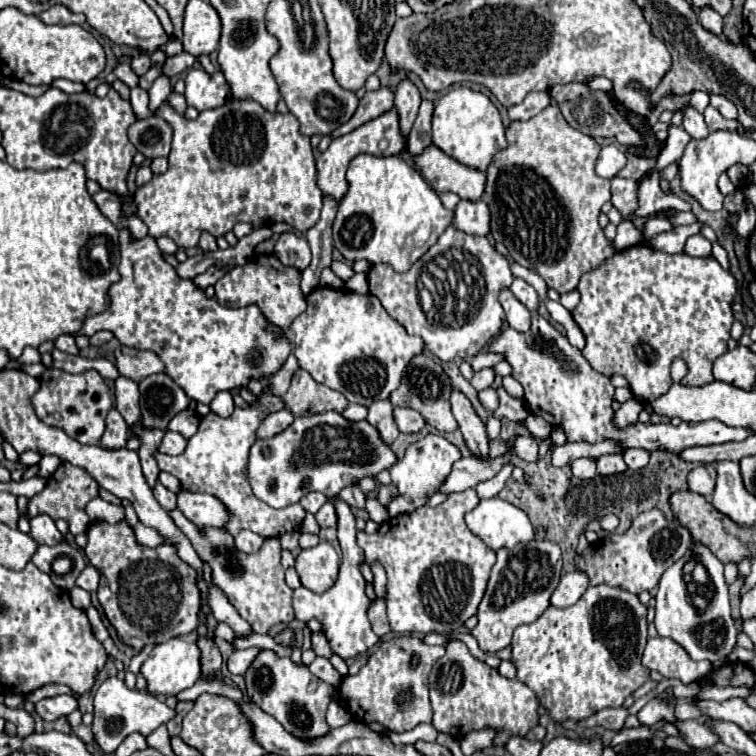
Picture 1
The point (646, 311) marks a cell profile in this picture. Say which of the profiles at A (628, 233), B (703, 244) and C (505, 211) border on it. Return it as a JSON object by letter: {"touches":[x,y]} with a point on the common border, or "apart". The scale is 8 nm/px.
{"A":{"touches":[631,245]},"B":{"touches":[696,256]},"C":{"touches":[597,267]}}

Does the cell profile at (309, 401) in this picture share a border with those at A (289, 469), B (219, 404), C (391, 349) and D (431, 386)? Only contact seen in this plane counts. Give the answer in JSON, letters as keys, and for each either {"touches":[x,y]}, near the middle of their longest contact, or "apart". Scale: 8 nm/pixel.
{"A":{"touches":[318,413]},"B":"apart","C":{"touches":[324,384]},"D":"apart"}

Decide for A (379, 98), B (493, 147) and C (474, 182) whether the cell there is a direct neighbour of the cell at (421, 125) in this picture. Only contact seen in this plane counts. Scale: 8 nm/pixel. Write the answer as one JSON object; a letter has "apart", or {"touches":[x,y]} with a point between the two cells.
{"A":"apart","B":{"touches":[431,124]},"C":{"touches":[423,151]}}

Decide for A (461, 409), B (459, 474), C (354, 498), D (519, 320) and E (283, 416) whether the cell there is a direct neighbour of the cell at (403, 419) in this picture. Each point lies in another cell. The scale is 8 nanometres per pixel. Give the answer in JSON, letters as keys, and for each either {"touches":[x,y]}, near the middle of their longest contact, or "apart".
{"A":"apart","B":"apart","C":"apart","D":"apart","E":"apart"}

